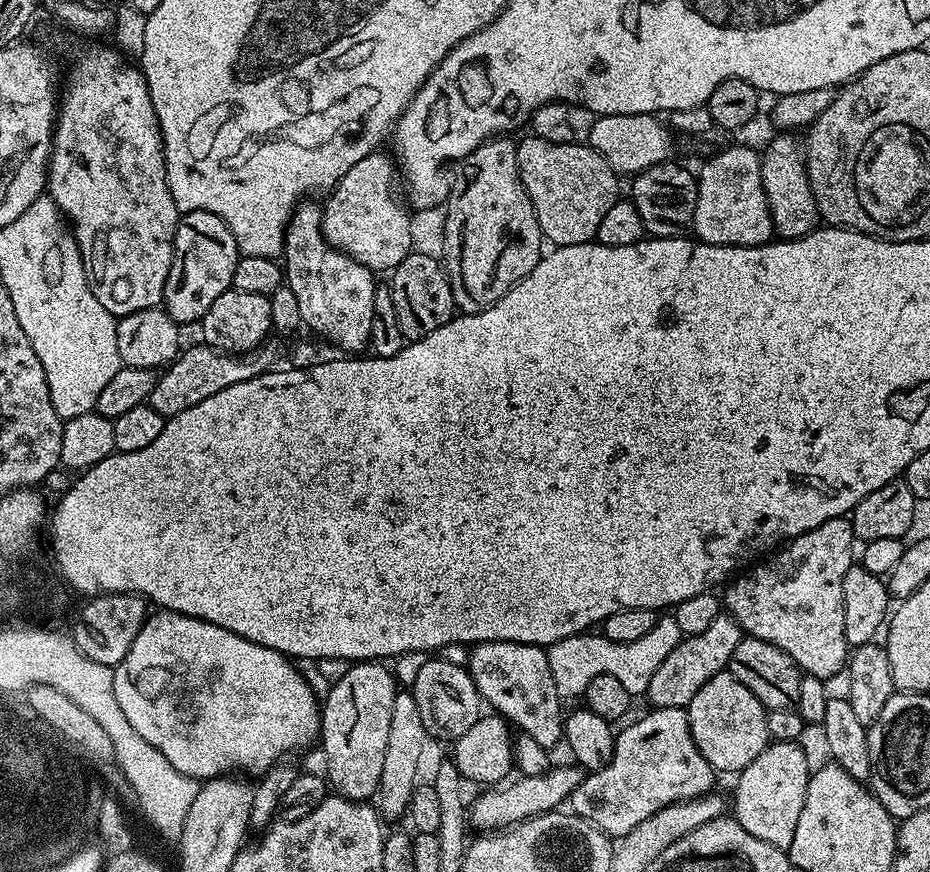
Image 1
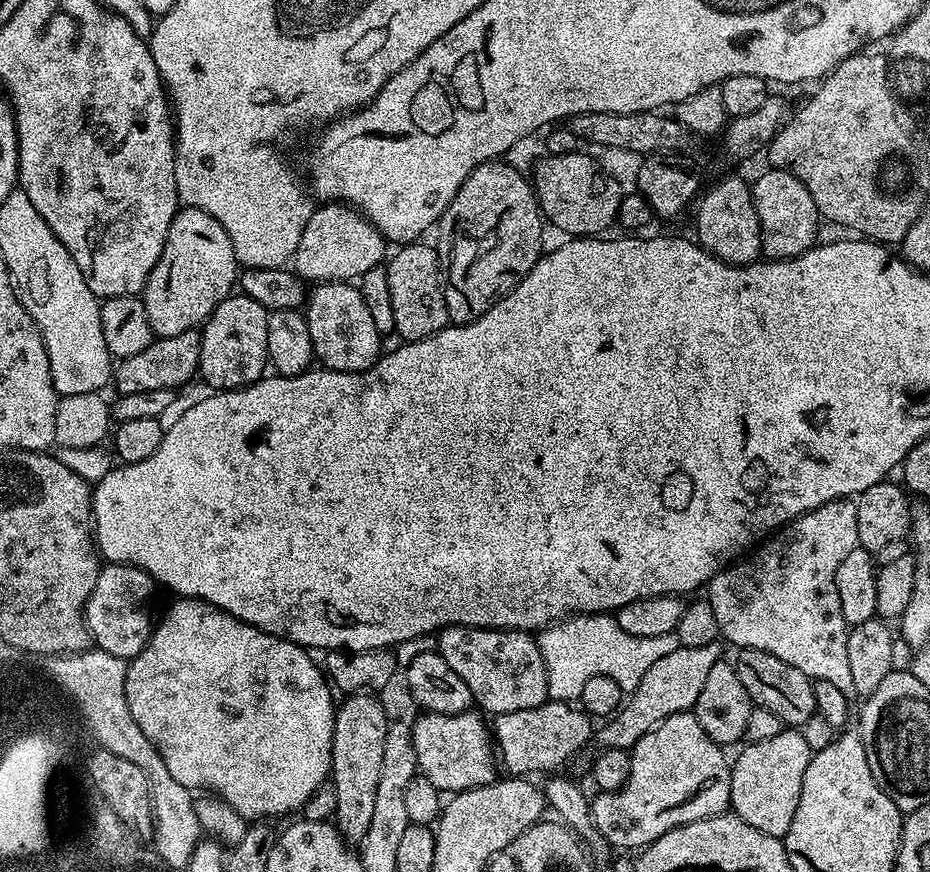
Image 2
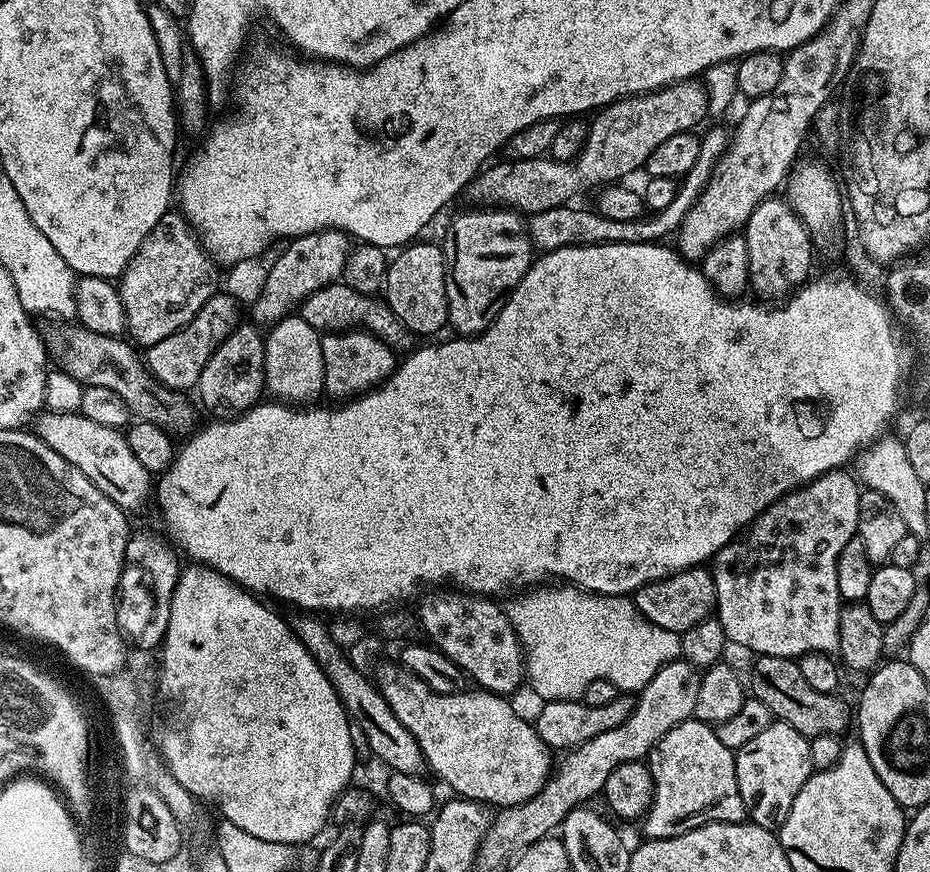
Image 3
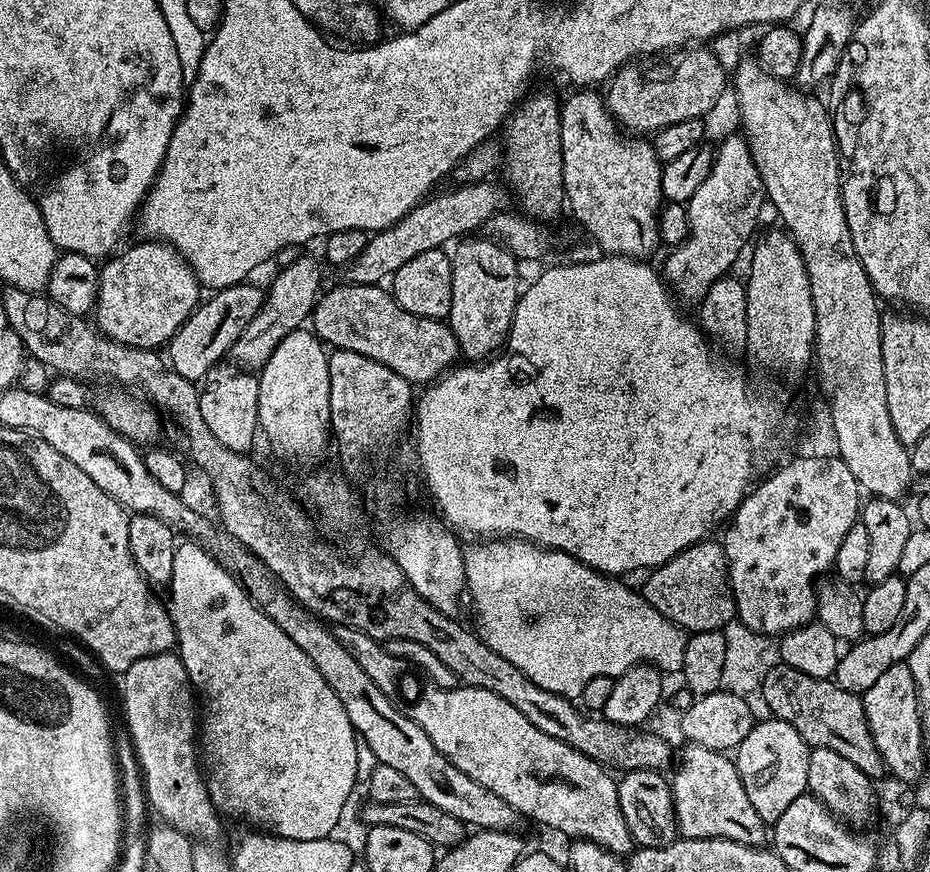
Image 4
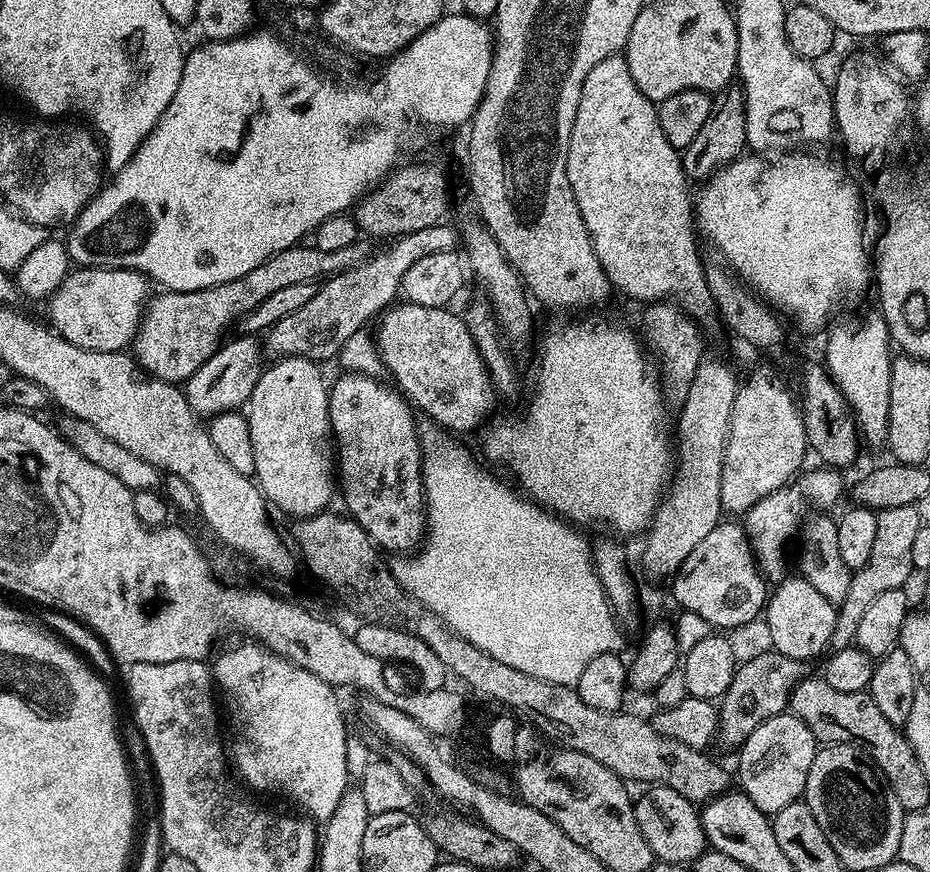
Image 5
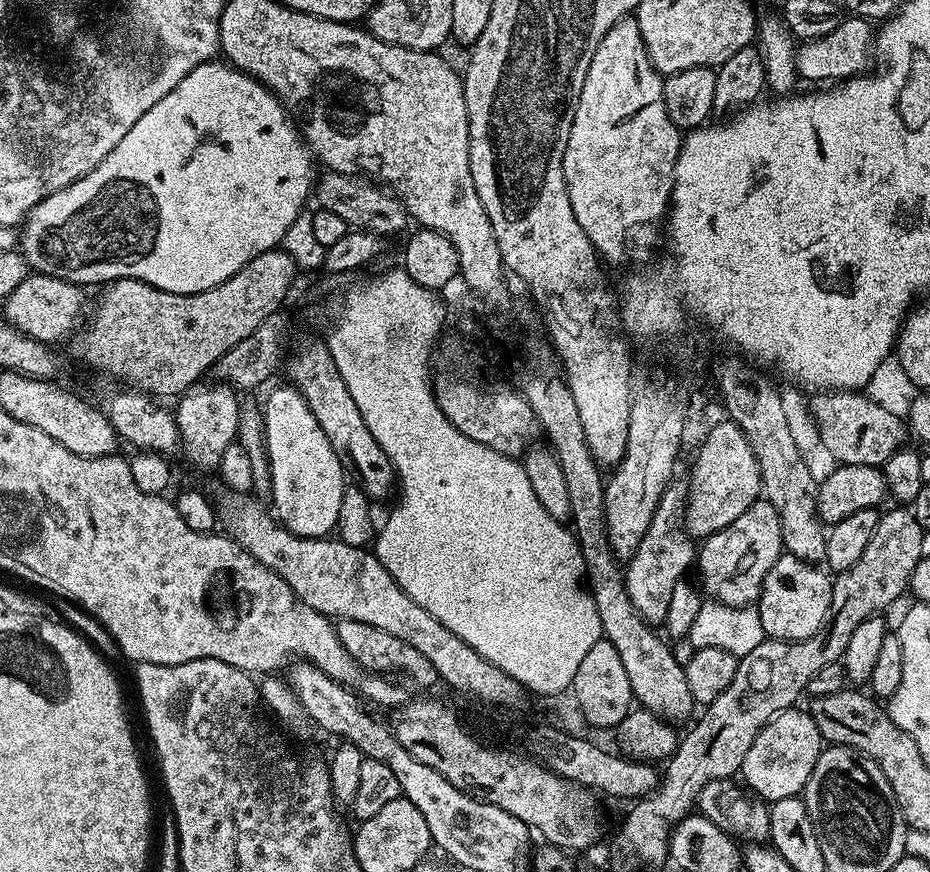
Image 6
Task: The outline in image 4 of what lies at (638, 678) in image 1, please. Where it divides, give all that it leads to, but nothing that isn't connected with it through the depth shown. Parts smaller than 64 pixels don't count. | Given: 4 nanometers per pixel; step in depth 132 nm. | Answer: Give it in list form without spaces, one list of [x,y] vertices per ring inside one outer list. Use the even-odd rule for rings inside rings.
[[[492,538],[487,542],[480,542],[477,548],[468,548],[464,553],[464,582],[466,585],[467,599],[472,599],[472,608],[476,611],[476,624],[478,635],[490,650],[502,654],[506,662],[511,662],[513,666],[518,666],[522,674],[530,682],[542,686],[542,690],[550,690],[550,694],[565,696],[566,699],[576,702],[580,700],[582,690],[586,682],[595,676],[611,676],[613,678],[620,676],[627,668],[633,668],[635,664],[653,664],[665,674],[671,672],[679,673],[683,666],[683,652],[686,650],[688,636],[685,629],[679,628],[670,618],[658,614],[650,602],[646,602],[639,591],[624,585],[625,581],[620,578],[613,578],[604,575],[603,572],[596,572],[590,566],[586,566],[578,558],[574,558],[565,552],[559,552],[553,548],[544,548],[540,544],[534,544],[530,540],[519,538]]]

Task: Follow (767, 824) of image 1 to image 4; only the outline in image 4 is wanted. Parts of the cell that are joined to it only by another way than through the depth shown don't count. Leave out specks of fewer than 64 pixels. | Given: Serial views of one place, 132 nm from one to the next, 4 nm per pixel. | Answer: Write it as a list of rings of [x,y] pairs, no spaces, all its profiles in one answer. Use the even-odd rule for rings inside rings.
[[[775,718],[767,719],[754,724],[734,749],[734,759],[742,786],[746,786],[746,798],[750,798],[754,810],[758,810],[758,818],[774,822],[782,818],[786,806],[790,806],[794,798],[808,792],[810,745],[794,726]]]

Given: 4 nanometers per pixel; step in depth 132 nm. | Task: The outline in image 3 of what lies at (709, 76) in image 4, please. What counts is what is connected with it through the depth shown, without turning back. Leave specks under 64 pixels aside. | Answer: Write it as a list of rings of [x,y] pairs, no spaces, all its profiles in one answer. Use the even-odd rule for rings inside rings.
[[[695,79],[683,80],[669,85],[659,92],[651,92],[643,96],[629,97],[627,100],[617,100],[607,108],[601,108],[595,113],[596,121],[587,129],[585,141],[579,156],[575,161],[561,161],[558,169],[552,172],[552,180],[548,185],[548,194],[553,207],[563,207],[580,194],[594,189],[597,184],[608,186],[617,183],[620,178],[630,175],[634,170],[639,171],[650,154],[654,152],[667,138],[679,132],[692,132],[695,124],[707,115],[708,93],[705,87]]]

